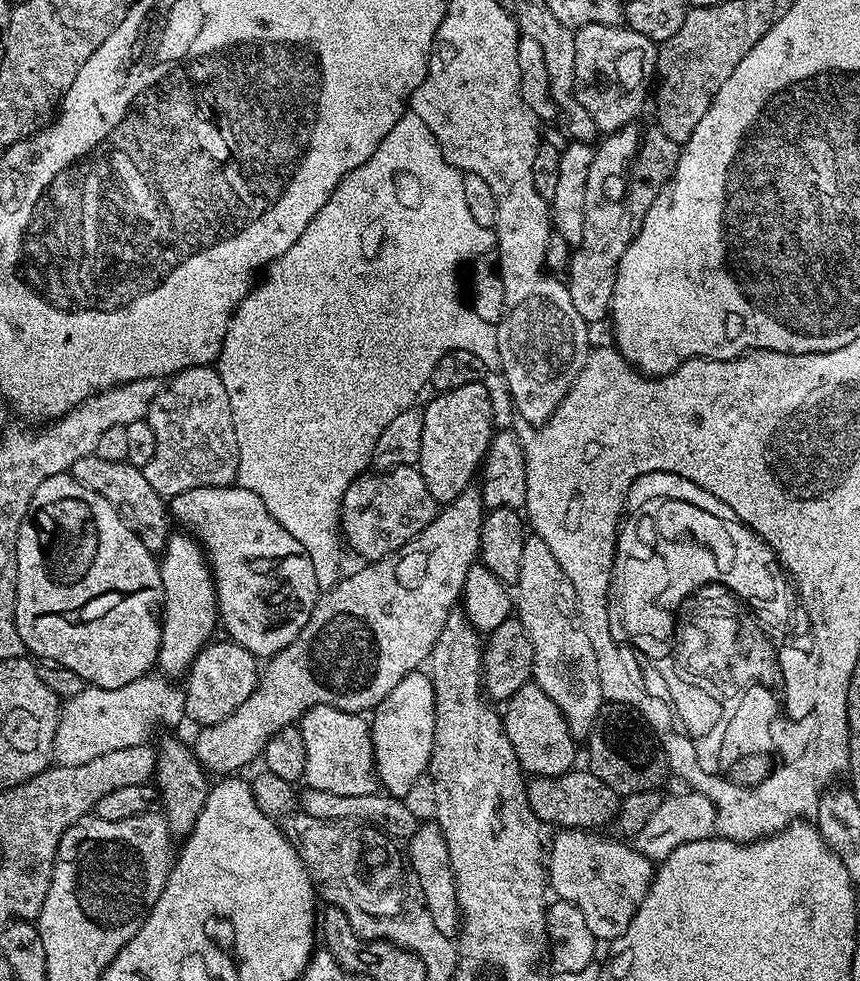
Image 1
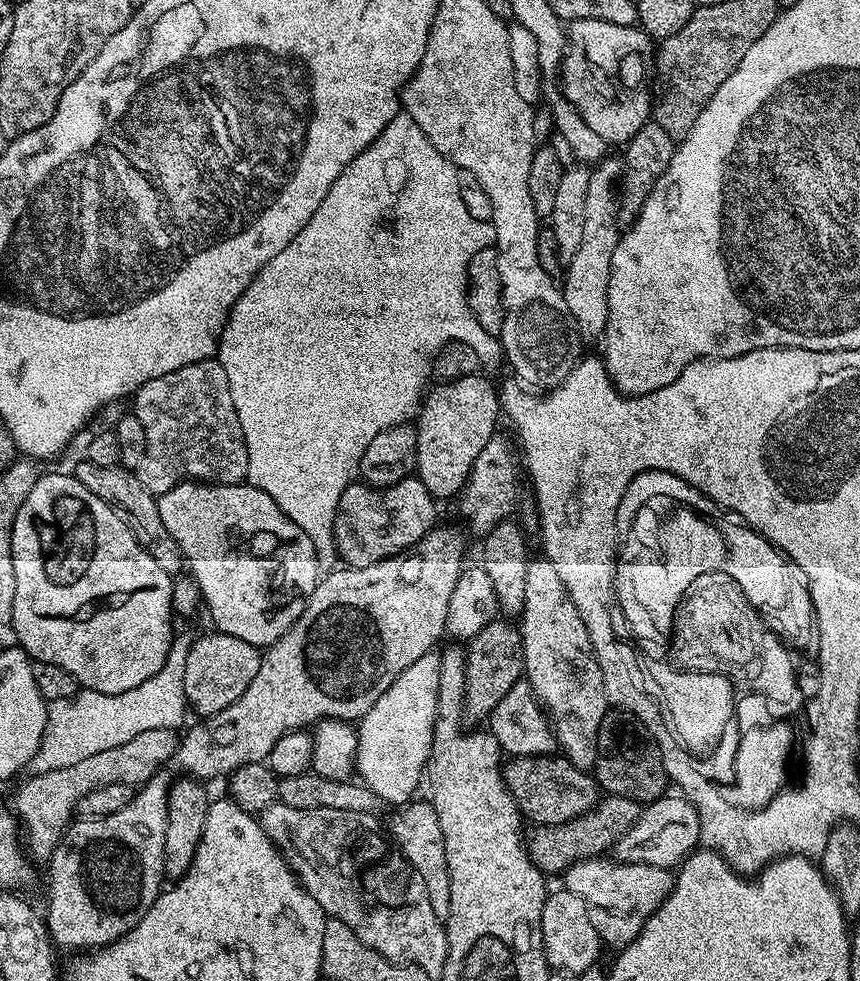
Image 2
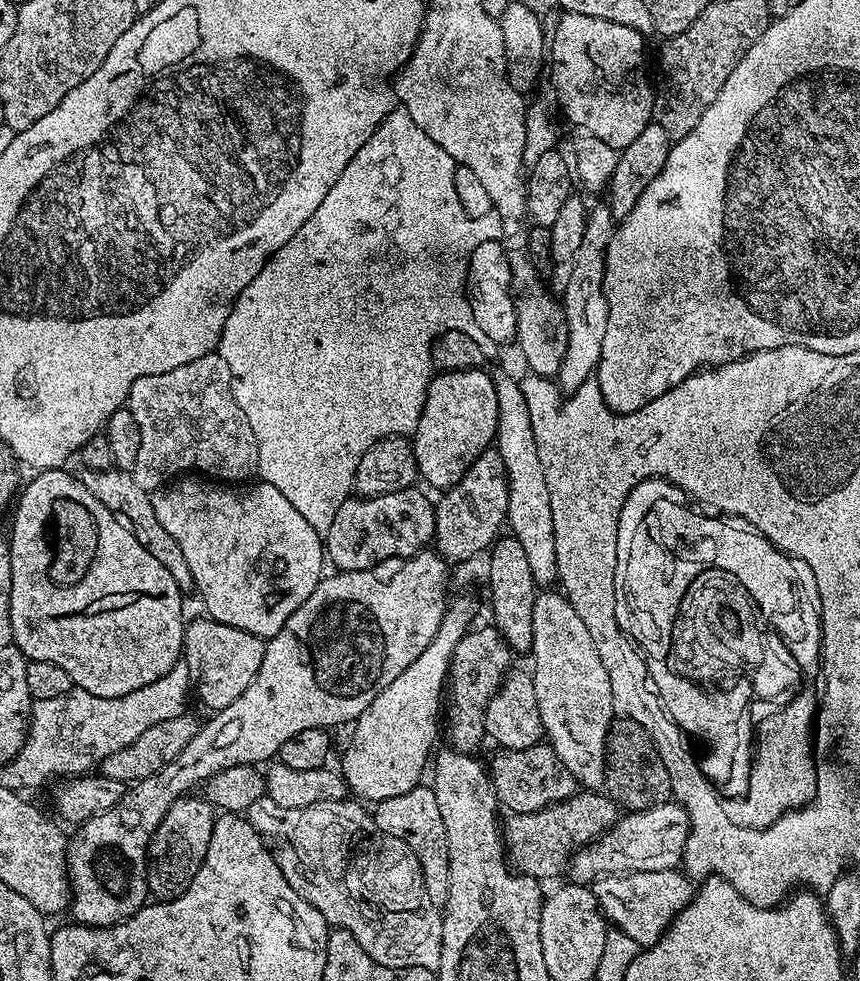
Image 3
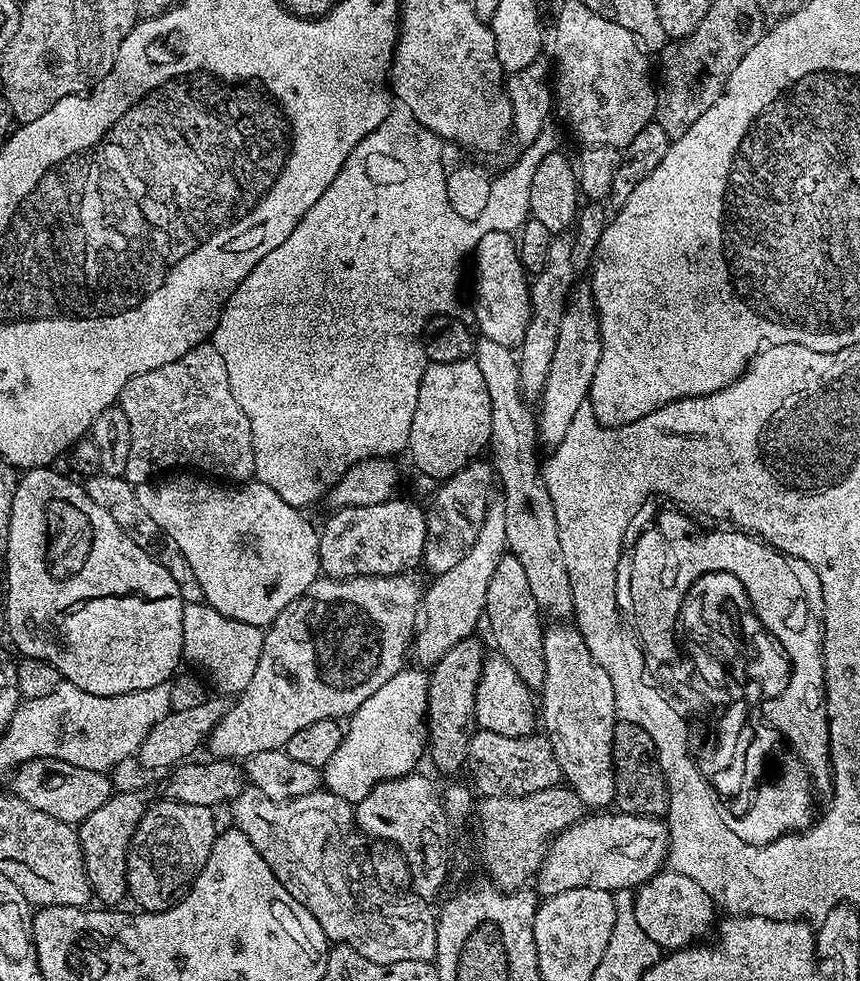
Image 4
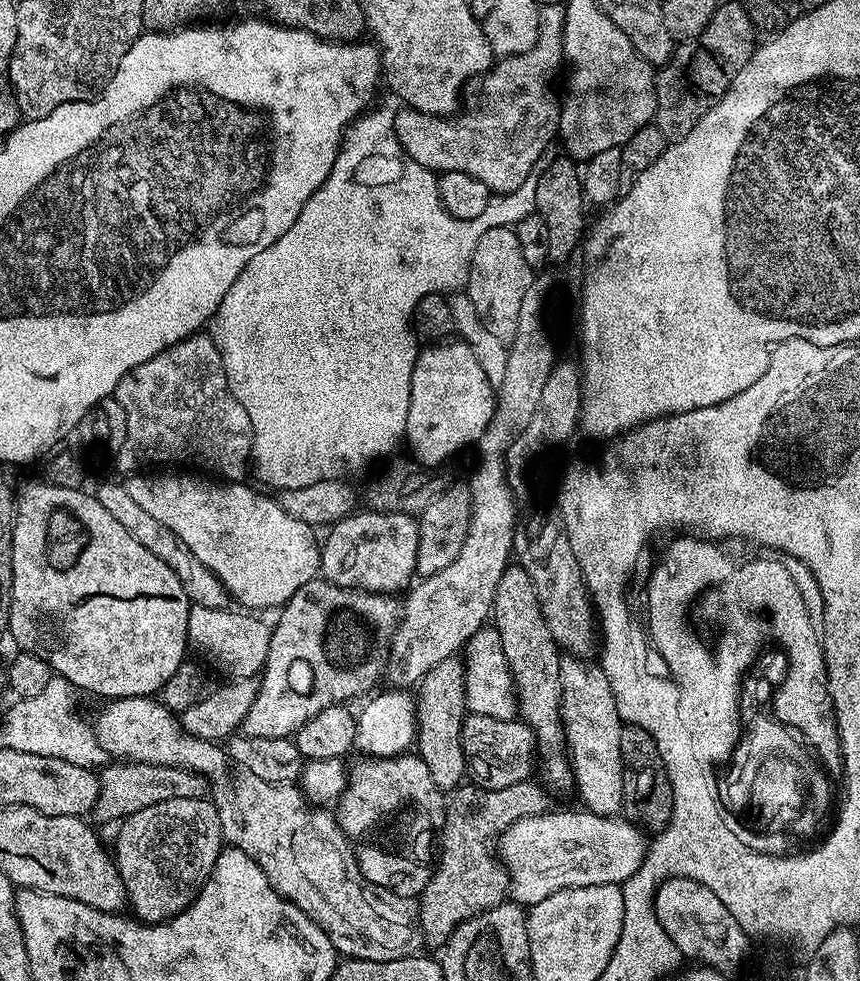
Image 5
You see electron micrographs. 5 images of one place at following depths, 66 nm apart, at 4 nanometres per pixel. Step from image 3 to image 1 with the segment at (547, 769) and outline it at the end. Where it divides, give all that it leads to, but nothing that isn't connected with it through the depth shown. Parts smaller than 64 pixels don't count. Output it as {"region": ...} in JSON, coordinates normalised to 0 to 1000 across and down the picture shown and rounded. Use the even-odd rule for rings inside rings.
{"region":[[[666,785],[652,791],[626,791],[612,799],[616,826],[627,834],[629,841],[648,840],[648,845],[678,844],[680,846],[702,846],[716,835],[721,825],[722,811],[700,793],[691,793],[683,785]]]}

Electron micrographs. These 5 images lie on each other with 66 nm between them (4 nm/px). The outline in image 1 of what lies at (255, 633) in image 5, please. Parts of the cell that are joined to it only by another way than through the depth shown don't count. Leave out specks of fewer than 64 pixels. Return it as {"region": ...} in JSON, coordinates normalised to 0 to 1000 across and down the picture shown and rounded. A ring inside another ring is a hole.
{"region":[[[251,650],[238,656],[216,686],[219,698],[214,697],[212,701],[216,730],[228,740],[252,738],[258,736],[258,732],[267,732],[267,728],[272,728],[272,724],[277,724],[277,720],[291,712],[300,696],[300,670],[291,667],[291,663],[280,656],[272,655],[269,650],[259,651]]]}

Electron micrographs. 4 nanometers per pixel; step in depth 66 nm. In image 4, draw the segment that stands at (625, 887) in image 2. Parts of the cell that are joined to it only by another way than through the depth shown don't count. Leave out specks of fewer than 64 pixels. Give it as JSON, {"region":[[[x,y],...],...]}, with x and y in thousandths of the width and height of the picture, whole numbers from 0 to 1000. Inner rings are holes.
{"region":[[[769,887],[737,909],[740,942],[769,968],[790,968],[808,963],[834,941],[834,923],[828,912],[807,895],[780,887]]]}

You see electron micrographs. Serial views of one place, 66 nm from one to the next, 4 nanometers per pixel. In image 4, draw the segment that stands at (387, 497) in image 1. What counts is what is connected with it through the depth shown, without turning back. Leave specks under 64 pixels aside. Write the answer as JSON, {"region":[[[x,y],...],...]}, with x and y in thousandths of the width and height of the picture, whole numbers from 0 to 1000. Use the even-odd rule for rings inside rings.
{"region":[[[457,508],[440,516],[392,518],[378,532],[372,544],[372,582],[387,591],[406,591],[413,587],[464,587],[488,579],[495,557],[495,522],[479,510]]]}

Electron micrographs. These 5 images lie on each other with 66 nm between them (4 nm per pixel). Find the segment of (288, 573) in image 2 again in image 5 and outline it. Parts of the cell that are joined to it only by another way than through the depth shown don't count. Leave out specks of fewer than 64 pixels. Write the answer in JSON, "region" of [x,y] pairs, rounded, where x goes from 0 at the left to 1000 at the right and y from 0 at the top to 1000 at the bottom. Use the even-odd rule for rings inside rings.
{"region":[[[186,479],[183,485],[172,483],[153,483],[143,490],[144,497],[179,528],[188,532],[193,540],[198,540],[217,557],[243,581],[251,586],[266,609],[274,612],[280,621],[302,622],[298,620],[324,621],[335,615],[356,593],[369,590],[372,583],[373,551],[367,550],[364,535],[347,532],[347,528],[337,528],[333,520],[328,520],[324,509],[306,506],[297,502],[284,491],[252,491],[247,487],[233,485],[208,485],[205,479]]]}

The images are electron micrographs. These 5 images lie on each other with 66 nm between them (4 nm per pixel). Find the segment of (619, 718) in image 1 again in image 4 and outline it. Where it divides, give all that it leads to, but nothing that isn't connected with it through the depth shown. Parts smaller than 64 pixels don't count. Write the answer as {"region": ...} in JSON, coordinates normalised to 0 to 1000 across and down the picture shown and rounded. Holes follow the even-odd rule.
{"region":[[[717,733],[716,743],[714,744],[714,756],[712,757],[712,768],[714,769],[714,789],[716,790],[715,823],[722,828],[731,828],[738,832],[776,833],[777,802],[774,801],[774,793],[770,789],[767,770],[760,760],[760,752],[756,752],[756,748],[751,748],[751,744],[747,744],[737,736]]]}

